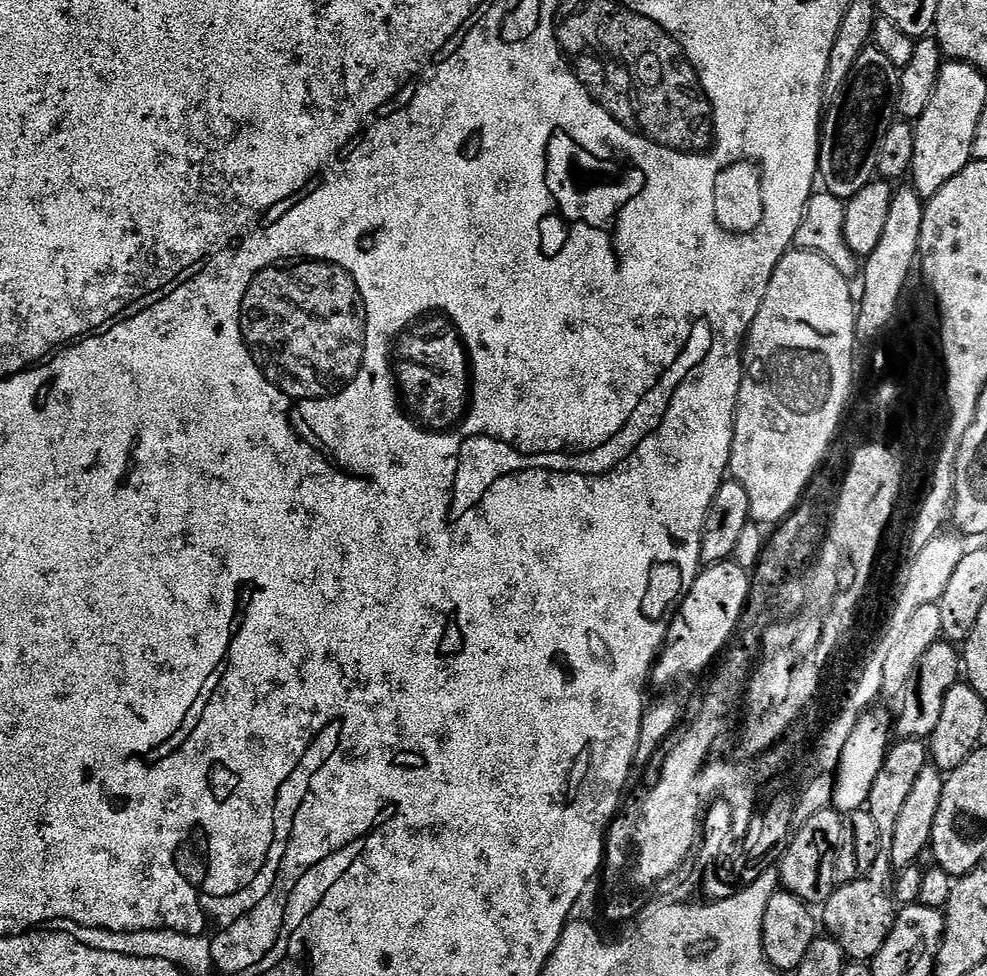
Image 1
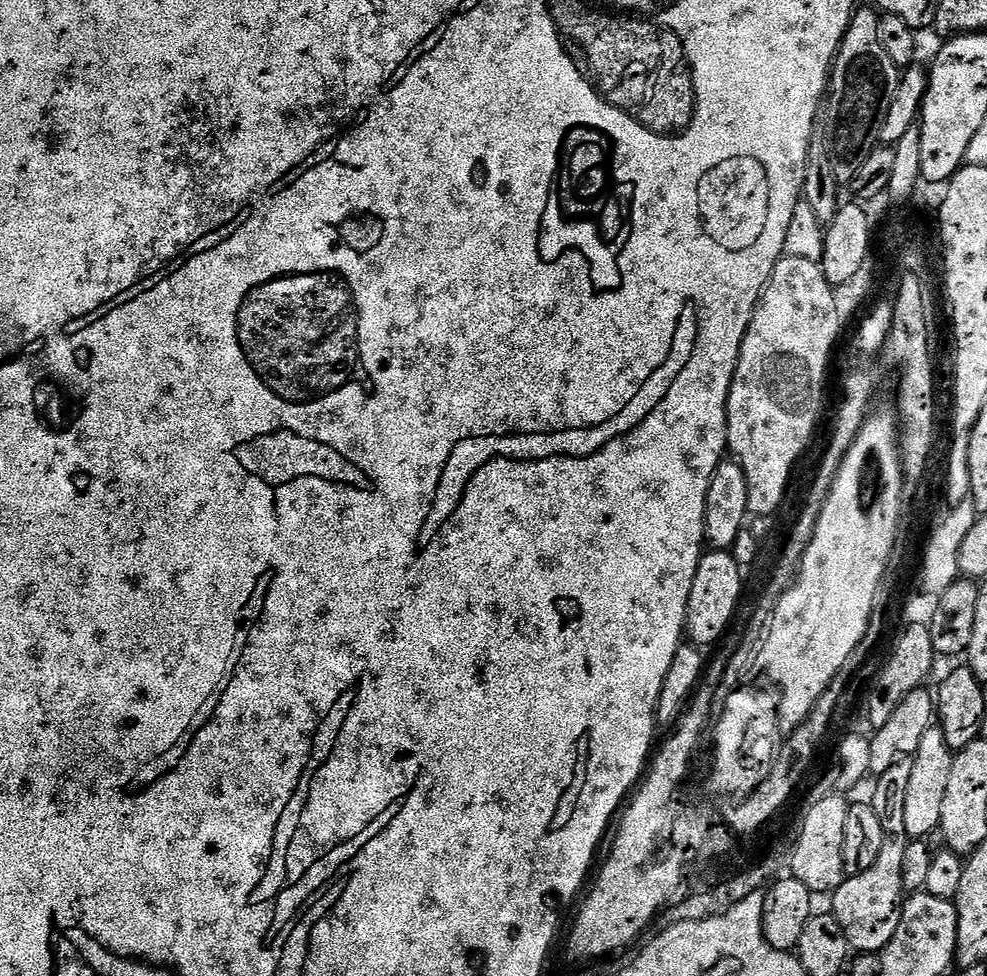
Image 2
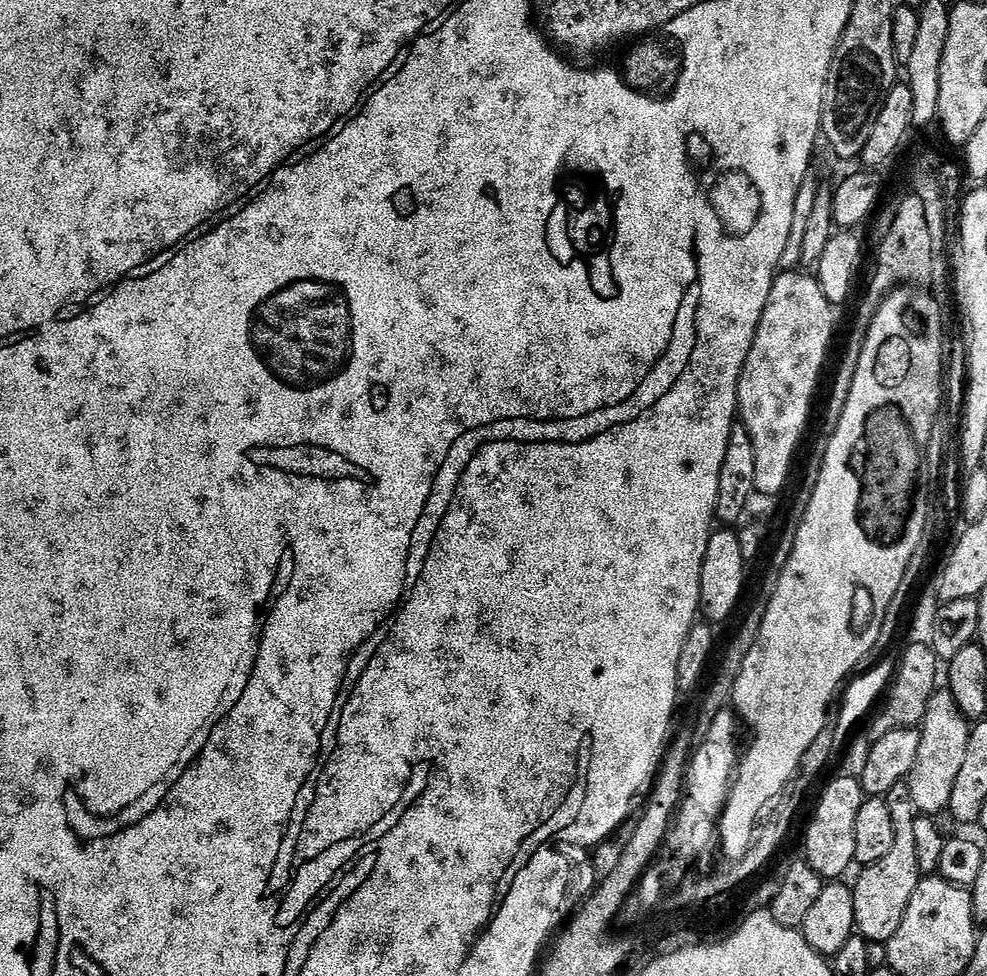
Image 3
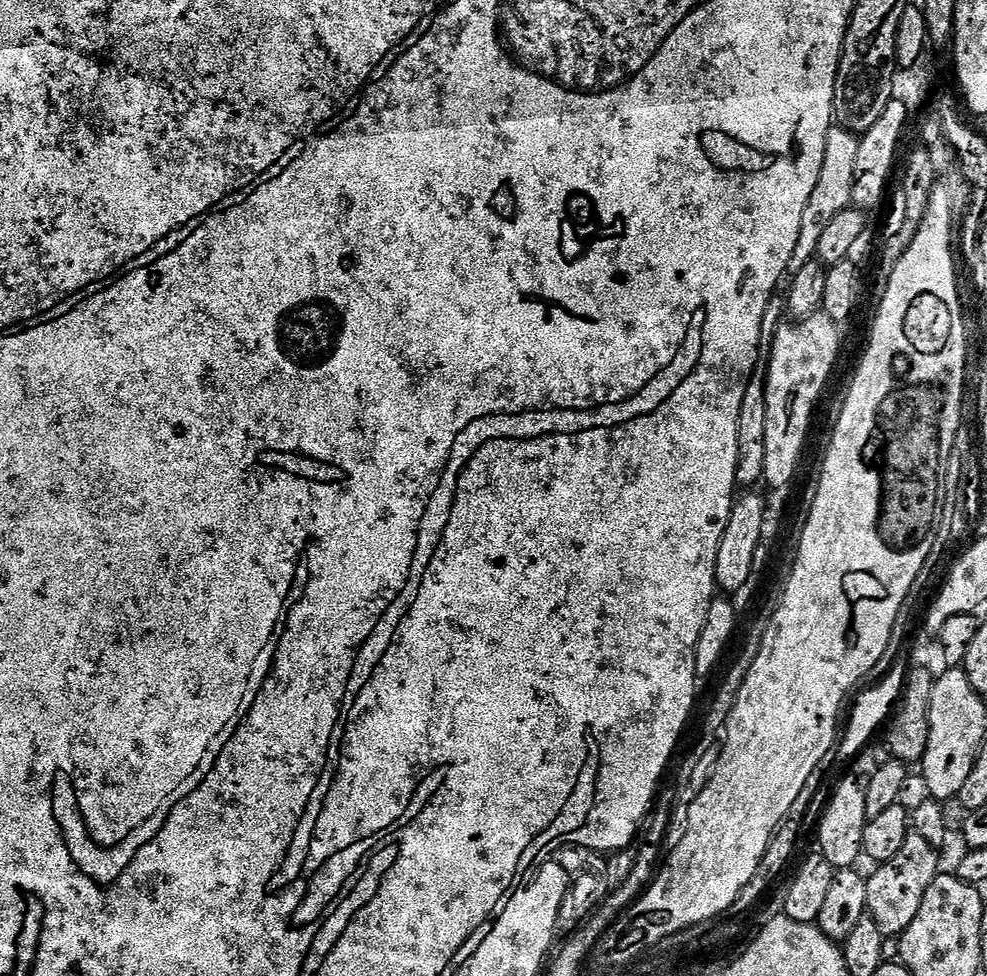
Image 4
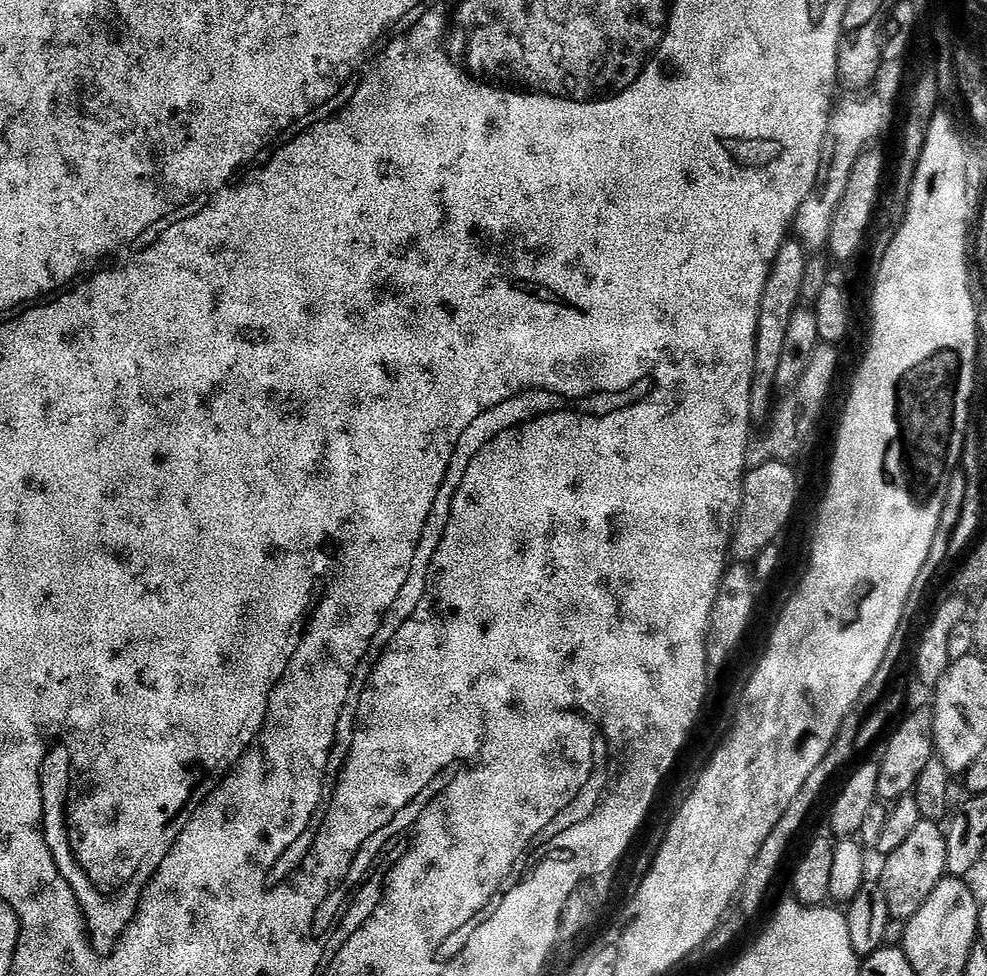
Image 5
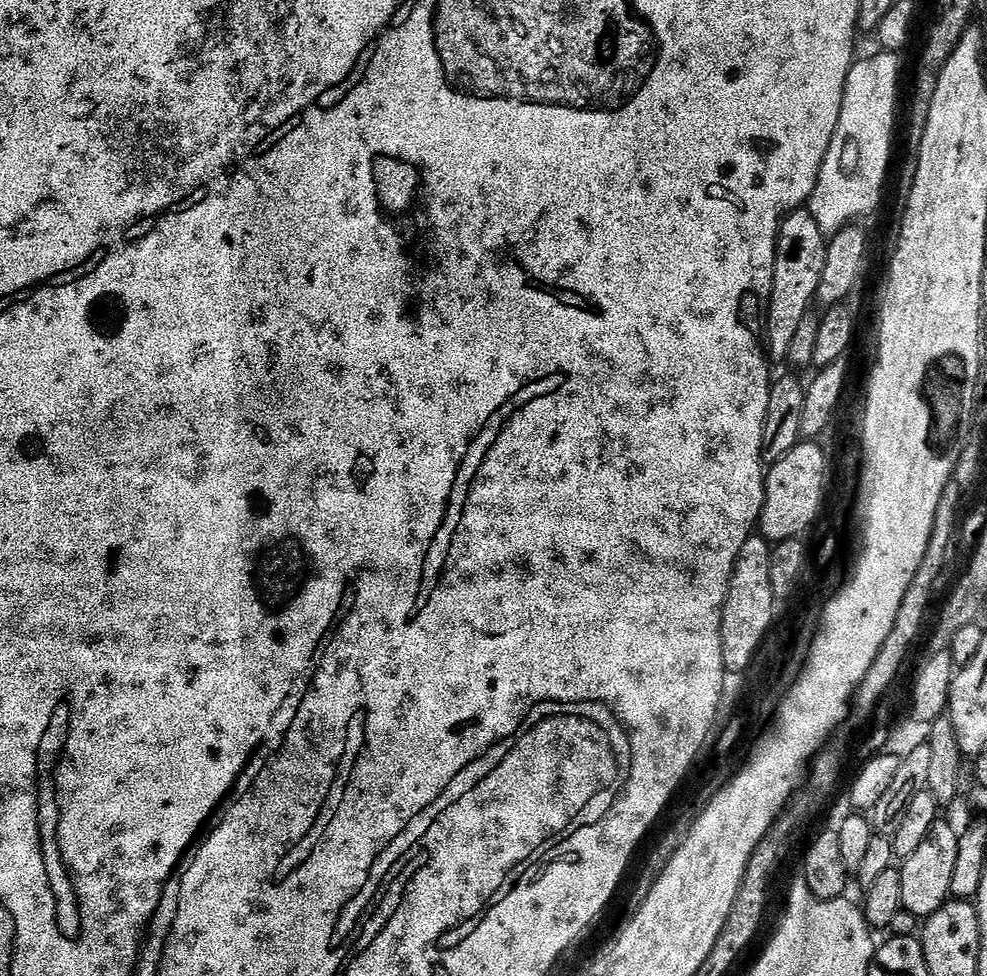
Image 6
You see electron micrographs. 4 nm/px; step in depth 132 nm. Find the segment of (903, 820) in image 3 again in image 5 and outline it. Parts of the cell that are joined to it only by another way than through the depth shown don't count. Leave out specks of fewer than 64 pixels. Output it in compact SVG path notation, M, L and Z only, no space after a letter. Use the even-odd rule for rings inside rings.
M921 818L918 826L891 853L892 857L884 864L884 881L882 887L890 906L893 921L907 922L922 910L926 898L934 894L938 882L948 872L948 854L950 843L944 837L941 825L935 820Z

